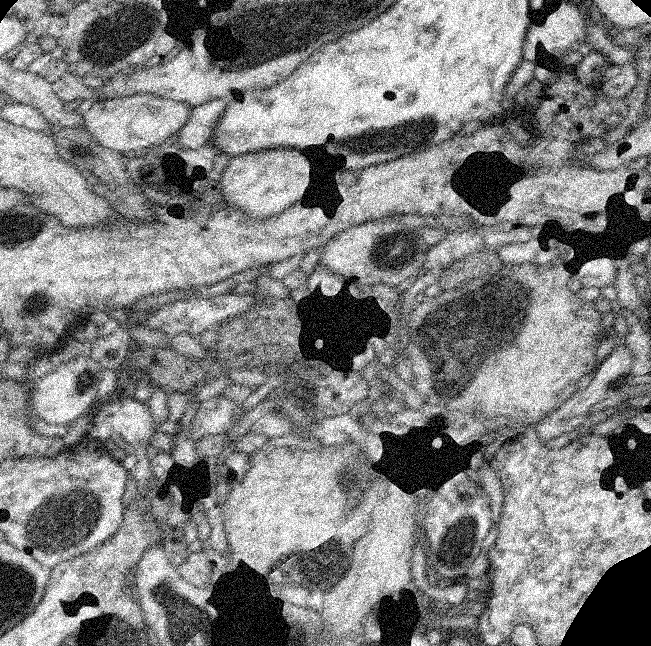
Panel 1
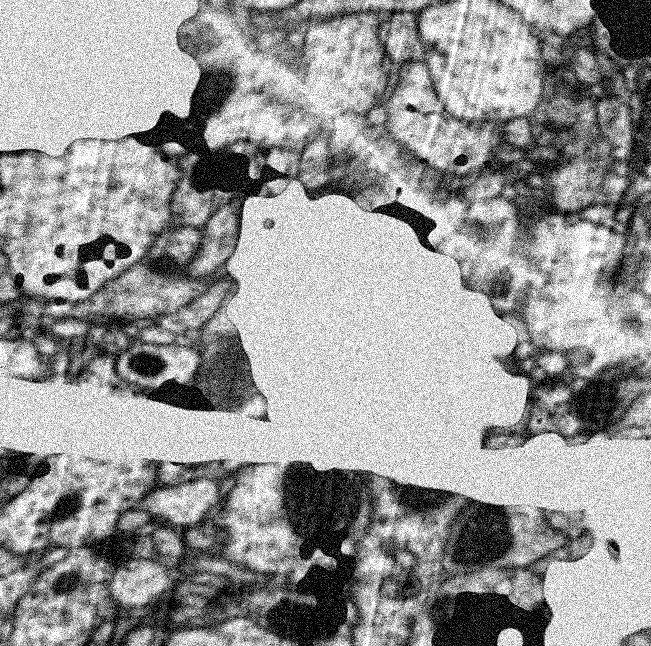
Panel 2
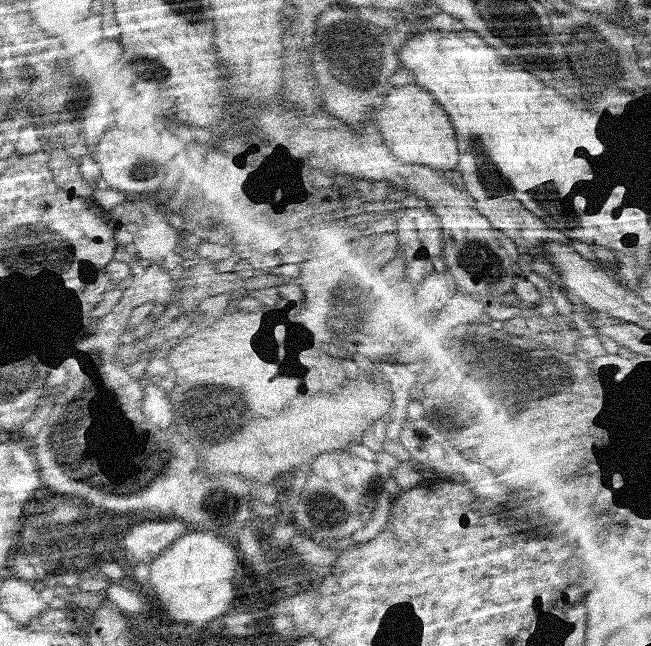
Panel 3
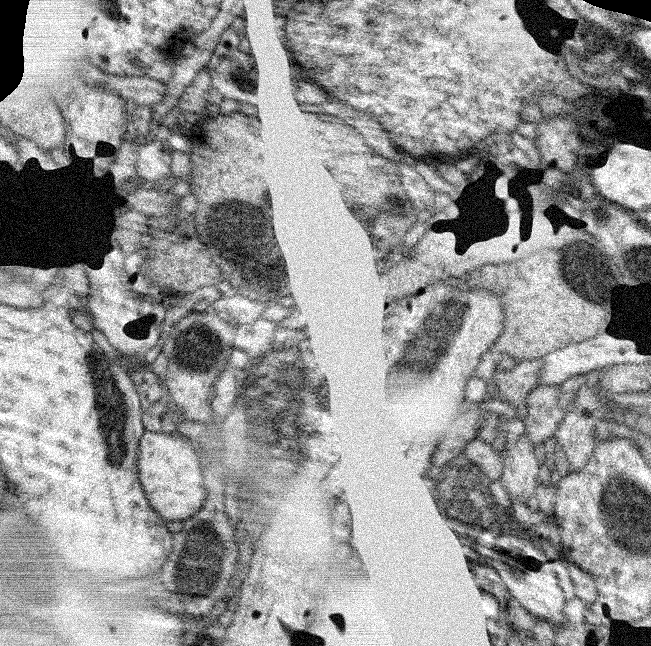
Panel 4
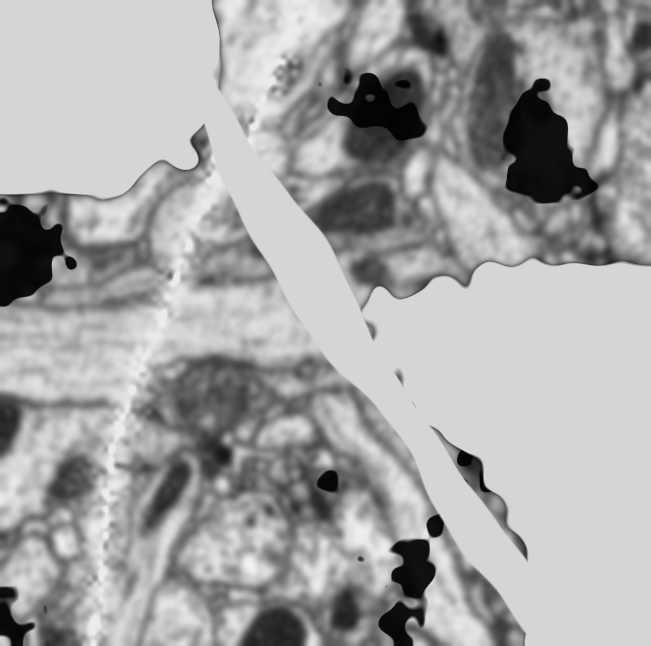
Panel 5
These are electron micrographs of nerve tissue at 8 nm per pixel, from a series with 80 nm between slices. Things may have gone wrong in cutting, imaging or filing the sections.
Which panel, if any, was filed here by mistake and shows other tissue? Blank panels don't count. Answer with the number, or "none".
2

